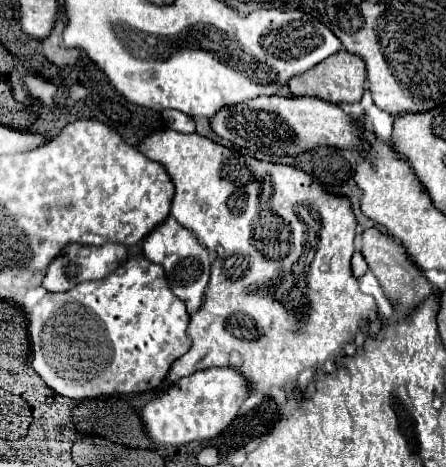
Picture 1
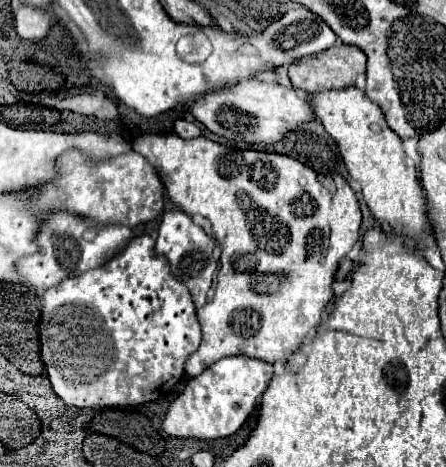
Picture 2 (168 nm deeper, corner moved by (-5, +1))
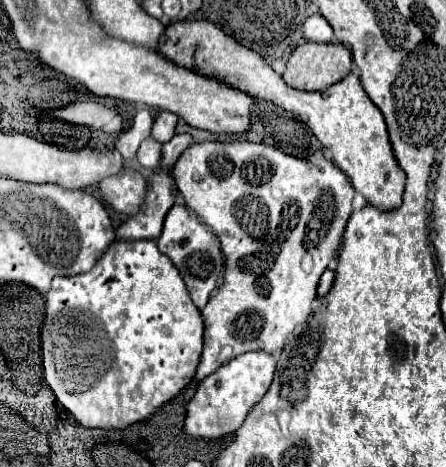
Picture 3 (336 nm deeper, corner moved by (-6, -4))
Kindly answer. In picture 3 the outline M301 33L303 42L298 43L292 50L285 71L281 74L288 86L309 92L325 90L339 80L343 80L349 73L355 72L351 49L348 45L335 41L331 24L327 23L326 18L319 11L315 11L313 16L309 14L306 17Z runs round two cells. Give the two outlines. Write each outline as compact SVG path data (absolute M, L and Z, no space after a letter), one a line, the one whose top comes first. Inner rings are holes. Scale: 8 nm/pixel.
M315 11L313 16L309 14L306 17L306 22L302 24L301 33L303 40L311 42L328 43L335 40L331 24L327 23L326 18L319 11Z
M303 40L292 50L286 63L285 71L281 74L283 81L291 88L309 92L325 90L355 72L351 49L335 40L328 43Z

